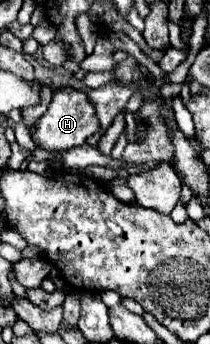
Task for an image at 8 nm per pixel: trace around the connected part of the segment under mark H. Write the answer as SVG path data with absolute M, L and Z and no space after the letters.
M62 85L62 87L58 87L58 91L54 91L54 97L52 97L52 103L48 105L48 111L38 119L32 139L42 149L66 151L66 149L72 149L76 145L84 145L86 139L98 131L100 131L100 121L96 117L96 107L90 101L90 97L82 89Z

